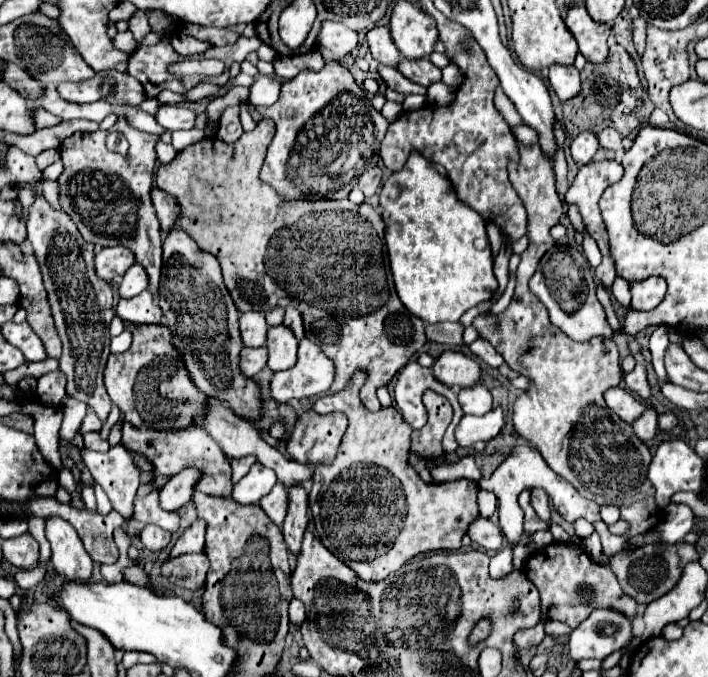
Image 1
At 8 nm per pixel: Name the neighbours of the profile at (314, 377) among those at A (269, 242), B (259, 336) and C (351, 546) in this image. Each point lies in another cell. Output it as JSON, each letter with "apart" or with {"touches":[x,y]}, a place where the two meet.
{"A":{"touches":[327,355]},"B":"apart","C":{"touches":[321,395]}}

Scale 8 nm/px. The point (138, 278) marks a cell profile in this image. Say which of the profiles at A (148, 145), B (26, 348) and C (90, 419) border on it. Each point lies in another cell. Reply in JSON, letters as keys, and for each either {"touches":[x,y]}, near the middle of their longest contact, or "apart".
{"A":{"touches":[145,271]},"B":"apart","C":"apart"}

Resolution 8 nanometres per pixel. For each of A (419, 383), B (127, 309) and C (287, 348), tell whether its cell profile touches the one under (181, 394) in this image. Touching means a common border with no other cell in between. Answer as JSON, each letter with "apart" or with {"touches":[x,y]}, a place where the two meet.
{"A":"apart","B":{"touches":[147,323]},"C":"apart"}

